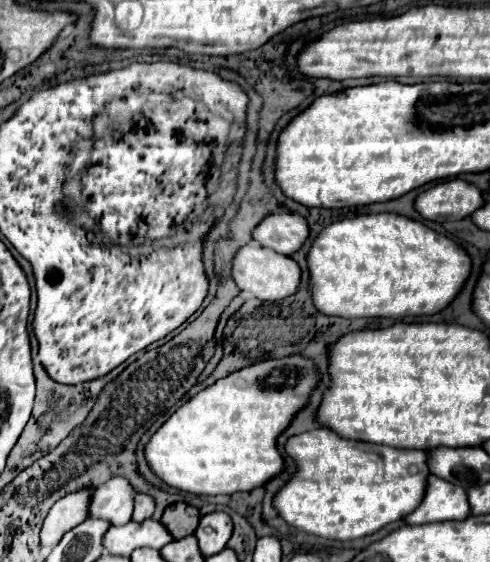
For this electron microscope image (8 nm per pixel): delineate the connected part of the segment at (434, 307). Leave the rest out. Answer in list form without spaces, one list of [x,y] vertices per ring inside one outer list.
[[[398,213],[336,221],[314,239],[308,253],[310,291],[318,311],[356,317],[430,317],[444,311],[472,273],[466,249],[420,221]]]

